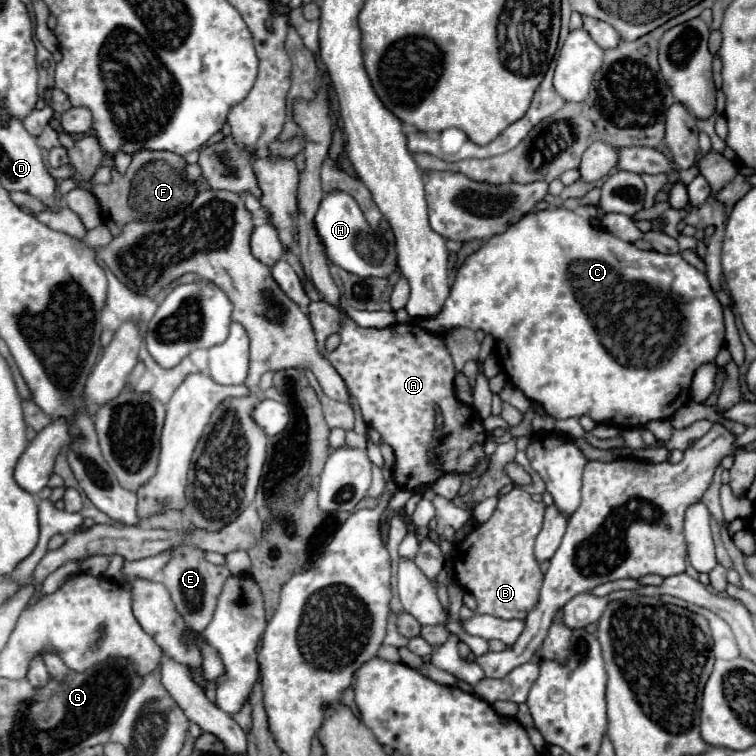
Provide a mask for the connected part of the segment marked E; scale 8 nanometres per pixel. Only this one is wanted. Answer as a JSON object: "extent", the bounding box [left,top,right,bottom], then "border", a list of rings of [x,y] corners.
{"extent":[162,547,230,633],"border":[[[176,547],[172,549],[172,553],[172,561],[162,569],[162,583],[170,591],[170,597],[184,621],[196,633],[202,633],[212,619],[212,613],[216,609],[216,597],[220,595],[224,579],[230,575],[230,571],[224,565],[208,563],[204,559],[204,551],[196,547]]]}

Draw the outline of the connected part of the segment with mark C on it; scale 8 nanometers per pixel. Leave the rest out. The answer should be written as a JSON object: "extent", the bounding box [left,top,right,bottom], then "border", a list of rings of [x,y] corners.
{"extent":[420,207,724,429],"border":[[[564,207],[532,211],[532,213],[524,215],[518,223],[510,225],[504,233],[494,235],[488,241],[484,241],[478,251],[474,251],[472,255],[468,255],[464,259],[464,263],[456,275],[456,281],[450,289],[450,297],[446,299],[440,315],[422,319],[420,327],[430,333],[446,333],[454,327],[468,327],[474,331],[482,329],[484,333],[488,333],[496,339],[496,353],[500,357],[504,373],[508,373],[508,377],[510,377],[510,383],[516,385],[530,401],[540,403],[548,415],[552,415],[556,419],[590,415],[596,423],[608,423],[618,429],[644,427],[644,423],[648,423],[652,419],[670,419],[682,405],[688,403],[688,389],[690,389],[694,371],[702,363],[714,361],[724,343],[722,307],[708,283],[706,273],[698,271],[690,263],[686,263],[680,255],[662,255],[658,251],[640,251],[632,243],[626,243],[626,241],[610,235],[604,229],[592,227],[588,219],[576,215],[574,211],[568,211]]]}

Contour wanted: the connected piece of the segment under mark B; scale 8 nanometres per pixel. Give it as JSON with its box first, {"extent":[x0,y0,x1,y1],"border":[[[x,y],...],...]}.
{"extent":[454,487,544,619],"border":[[[514,487],[510,493],[502,495],[498,499],[498,505],[492,513],[492,517],[476,525],[470,535],[466,535],[460,543],[456,543],[456,557],[454,557],[454,577],[462,589],[474,595],[478,607],[476,613],[488,613],[500,619],[526,619],[528,611],[536,605],[536,599],[540,595],[542,587],[542,571],[540,565],[534,557],[534,541],[536,535],[542,529],[542,519],[544,519],[544,503],[532,501],[530,493],[526,493],[520,487]]]}

